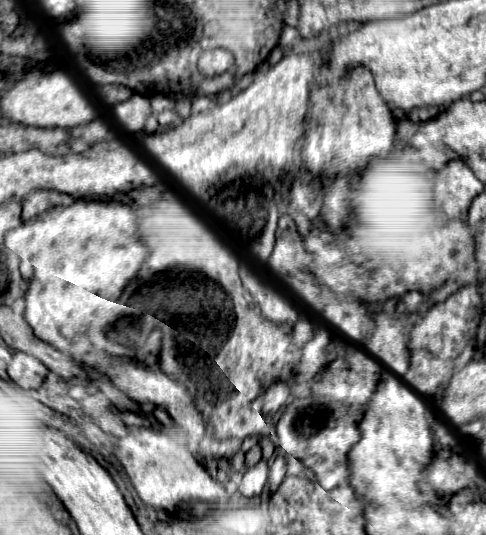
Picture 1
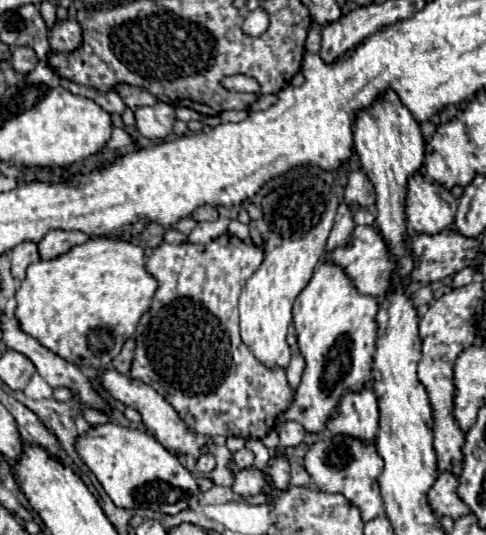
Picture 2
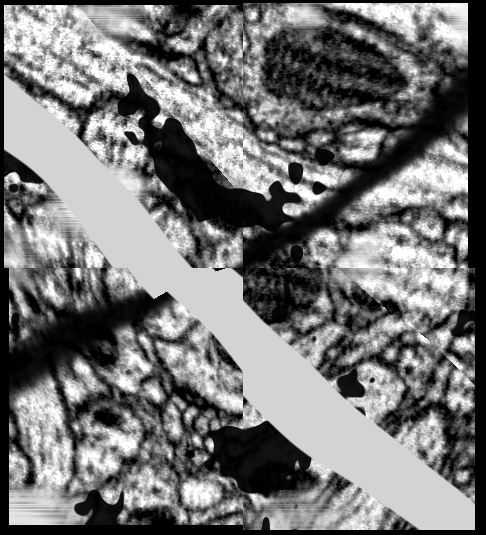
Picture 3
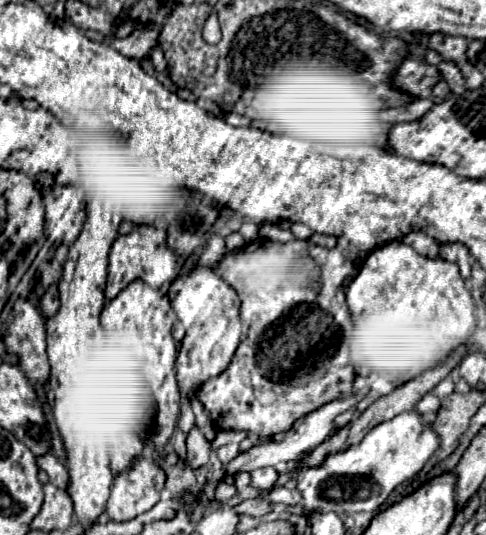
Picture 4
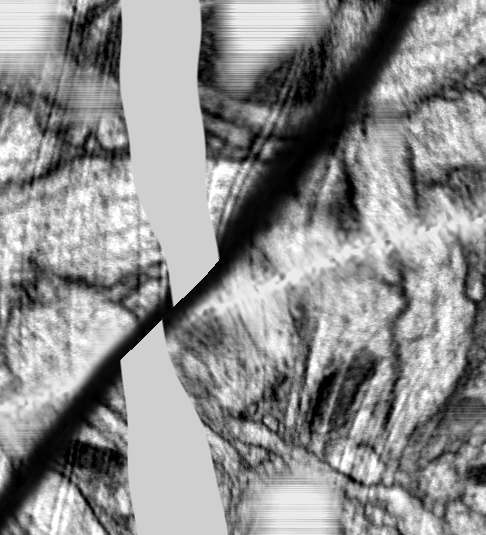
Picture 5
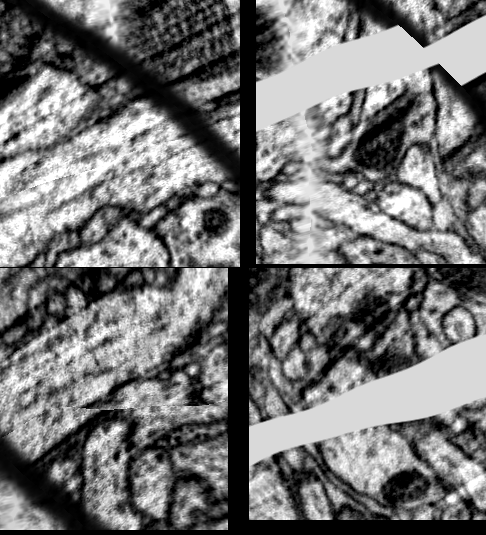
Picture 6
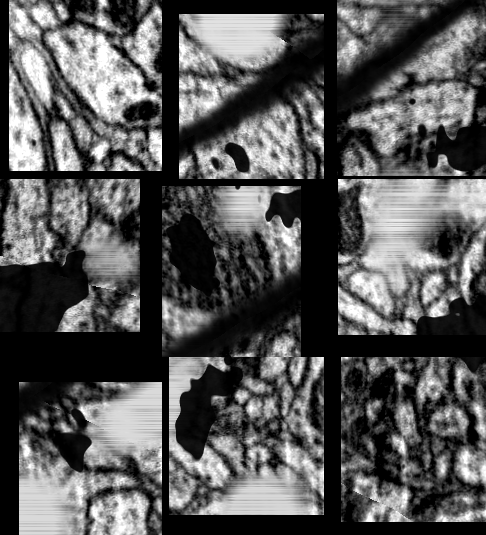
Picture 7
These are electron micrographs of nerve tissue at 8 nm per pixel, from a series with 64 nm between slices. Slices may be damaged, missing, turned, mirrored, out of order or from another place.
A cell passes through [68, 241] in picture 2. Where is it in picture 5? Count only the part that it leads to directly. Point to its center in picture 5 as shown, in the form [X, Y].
[42, 291]

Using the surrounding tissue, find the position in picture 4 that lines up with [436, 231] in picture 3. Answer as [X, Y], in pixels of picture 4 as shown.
[437, 247]

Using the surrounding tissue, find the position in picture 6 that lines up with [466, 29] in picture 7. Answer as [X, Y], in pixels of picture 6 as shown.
[164, 327]

